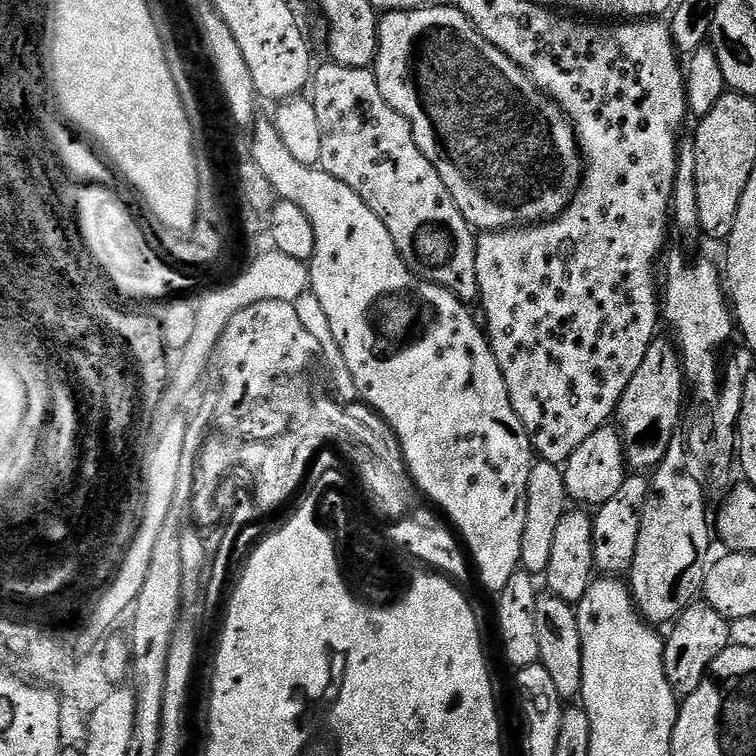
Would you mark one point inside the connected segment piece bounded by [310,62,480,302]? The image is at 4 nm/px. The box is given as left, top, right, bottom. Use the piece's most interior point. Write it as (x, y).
(365, 143)

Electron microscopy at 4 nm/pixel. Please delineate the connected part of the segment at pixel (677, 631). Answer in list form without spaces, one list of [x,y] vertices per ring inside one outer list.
[[[693,602],[684,609],[681,616],[677,616],[667,633],[664,642],[664,669],[670,686],[676,692],[677,697],[683,698],[694,694],[698,686],[708,673],[708,667],[733,643],[733,625],[718,610],[714,610],[706,603]]]

